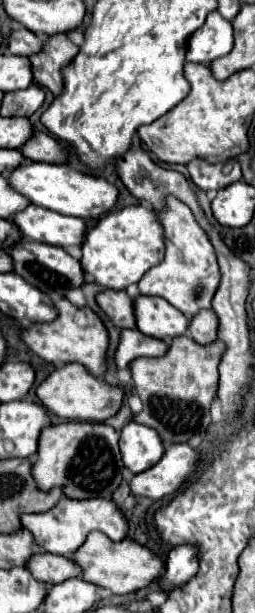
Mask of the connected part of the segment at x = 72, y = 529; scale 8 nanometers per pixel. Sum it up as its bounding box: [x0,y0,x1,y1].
[20,498,128,558]

